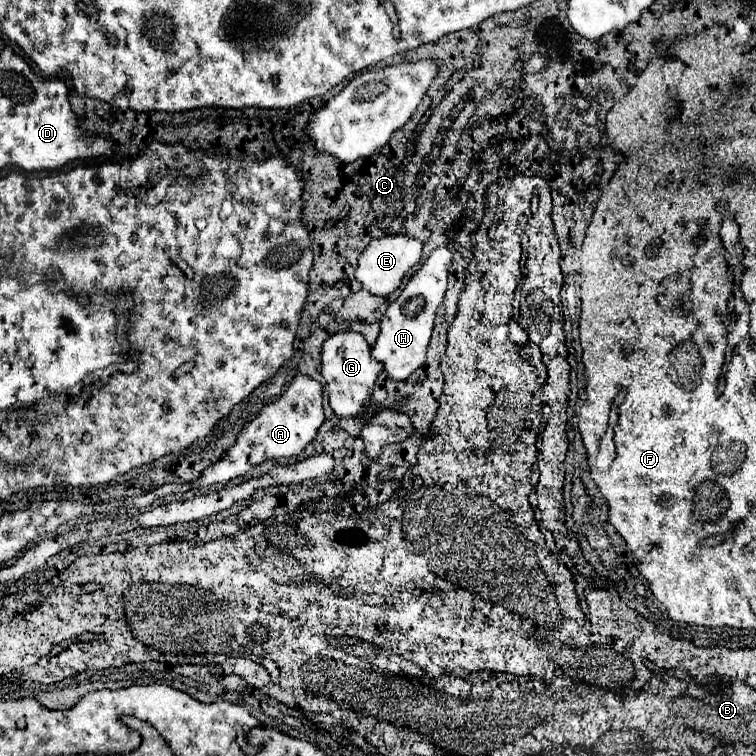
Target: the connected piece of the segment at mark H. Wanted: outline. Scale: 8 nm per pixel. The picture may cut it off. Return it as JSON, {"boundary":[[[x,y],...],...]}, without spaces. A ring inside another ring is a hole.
{"boundary":[[[437,248],[431,252],[431,256],[423,262],[423,266],[411,276],[401,296],[387,308],[383,320],[381,320],[381,334],[377,338],[377,344],[371,350],[371,356],[379,362],[383,362],[385,372],[393,380],[405,380],[411,372],[415,372],[419,366],[425,364],[427,346],[431,340],[433,320],[439,304],[443,302],[445,290],[447,290],[447,276],[449,276],[449,264],[453,260],[453,254],[449,248]]]}

